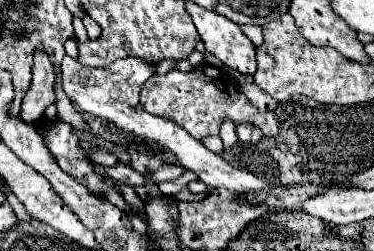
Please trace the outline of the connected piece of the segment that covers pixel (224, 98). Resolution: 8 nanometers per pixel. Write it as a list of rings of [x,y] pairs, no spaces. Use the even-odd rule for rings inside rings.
[[[199,66],[193,72],[179,72],[171,70],[165,75],[155,73],[141,90],[141,104],[147,112],[163,118],[171,118],[181,128],[185,128],[193,138],[203,140],[205,136],[217,136],[219,124],[223,118],[231,116],[235,124],[251,122],[263,130],[265,136],[277,136],[277,120],[273,112],[259,112],[249,100],[239,92],[233,78],[223,74],[215,66]]]

